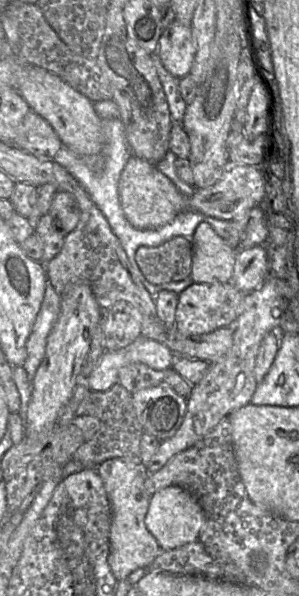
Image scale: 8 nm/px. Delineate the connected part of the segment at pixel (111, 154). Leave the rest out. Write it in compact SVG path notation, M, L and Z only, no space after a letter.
M113 100L94 102L93 107L96 110L97 115L101 118L102 129L105 135L105 144L102 153L99 155L82 158L66 146L62 145L53 157L53 160L64 167L80 183L93 203L100 209L103 216L106 218L112 232L118 238L122 248L126 253L132 268L132 274L144 286L147 292L150 295L155 296L162 290L168 290L178 295L193 283L190 276L177 282L169 282L157 285L151 284L145 279L137 266L137 249L141 246L159 246L176 236L182 236L191 241L195 229L201 223L209 224L215 230L215 232L232 248L237 248L239 233L236 230L236 226L234 226L233 221L230 220L220 220L194 210L184 210L162 227L156 229L137 229L133 227L124 215L118 193L118 182L121 172L128 160L132 157L126 141L124 125L119 118L119 110Z

